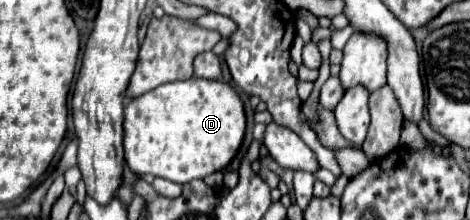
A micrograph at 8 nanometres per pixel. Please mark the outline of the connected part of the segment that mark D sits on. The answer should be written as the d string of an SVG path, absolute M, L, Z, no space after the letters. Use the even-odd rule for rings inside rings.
M190 78L158 86L124 108L124 150L132 172L152 174L176 184L224 170L238 154L246 134L240 94L222 80Z

